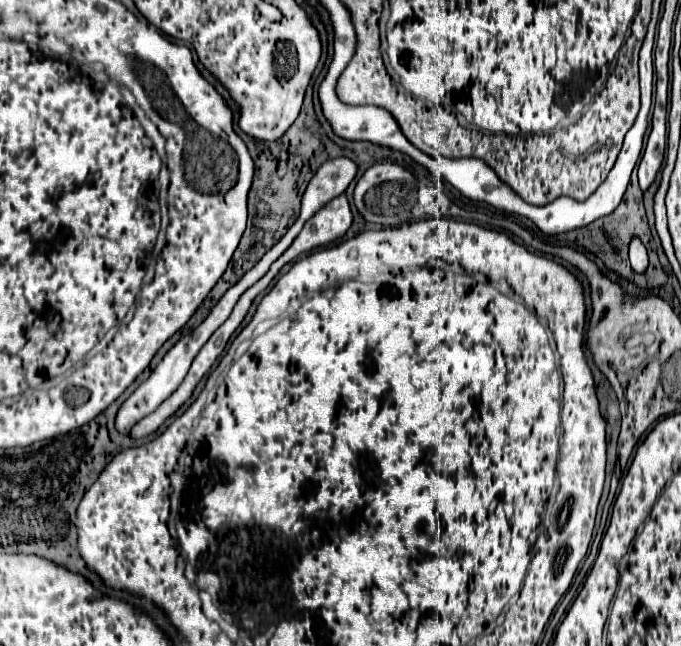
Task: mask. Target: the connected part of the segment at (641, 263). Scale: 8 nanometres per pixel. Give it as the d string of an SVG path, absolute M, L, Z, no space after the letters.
M638 238L630 242L630 266L638 274L644 274L648 268L648 252L646 252L646 246Z

